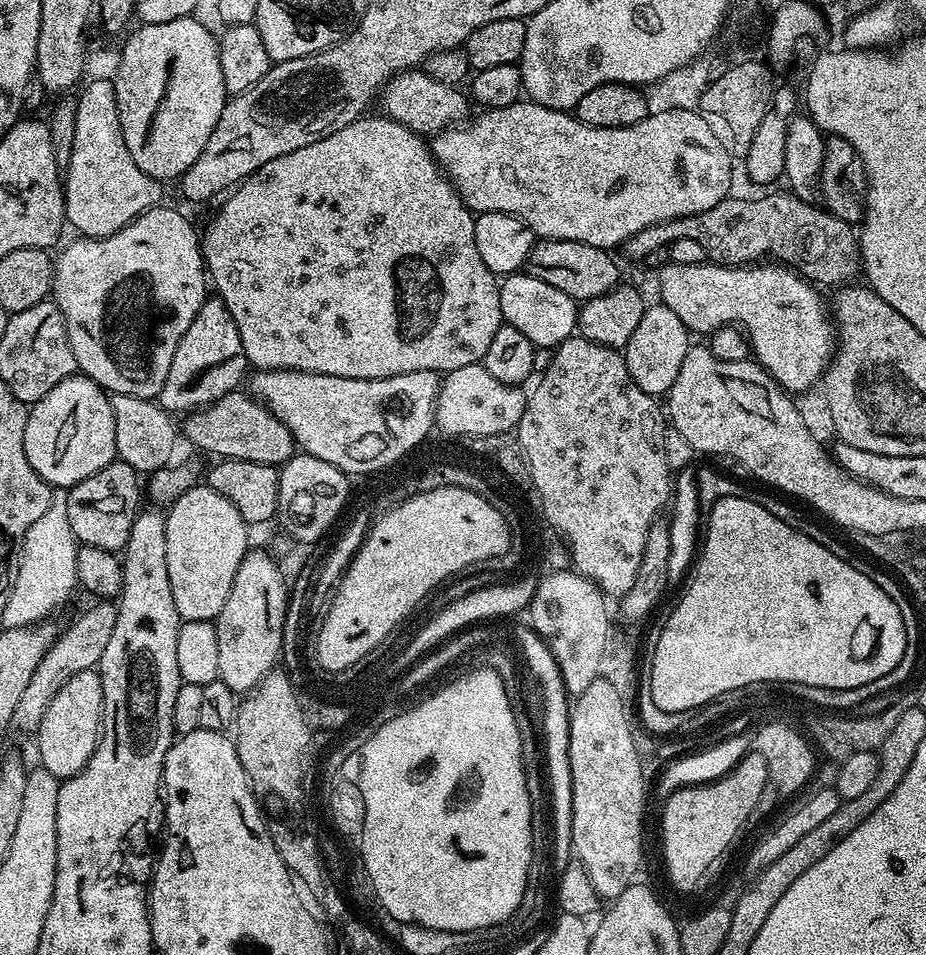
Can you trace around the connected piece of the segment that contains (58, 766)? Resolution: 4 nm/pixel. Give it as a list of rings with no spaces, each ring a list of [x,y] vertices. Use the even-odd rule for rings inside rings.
[[[99,671],[74,674],[74,678],[70,678],[70,682],[66,682],[66,686],[62,686],[62,690],[58,690],[58,694],[54,694],[54,702],[50,702],[50,706],[46,706],[46,714],[42,714],[42,722],[34,733],[36,748],[40,751],[39,767],[50,770],[50,774],[54,774],[61,782],[78,775],[94,754],[96,743],[100,740],[103,719],[104,699],[102,698]]]

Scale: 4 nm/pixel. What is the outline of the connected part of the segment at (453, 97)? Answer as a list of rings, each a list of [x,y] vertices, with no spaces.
[[[423,70],[399,72],[379,93],[378,108],[380,104],[379,111],[383,115],[390,117],[394,122],[406,125],[411,132],[435,134],[469,119],[470,100],[465,93],[464,97],[460,90],[459,87],[446,82],[438,82],[438,78],[430,78]]]

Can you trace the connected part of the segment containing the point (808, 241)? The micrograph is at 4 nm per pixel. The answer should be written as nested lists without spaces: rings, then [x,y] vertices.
[[[790,190],[770,192],[752,200],[732,199],[725,197],[717,206],[704,210],[702,214],[686,215],[678,219],[667,219],[666,222],[655,223],[654,226],[640,230],[621,245],[620,252],[632,260],[643,261],[652,251],[663,249],[665,246],[678,241],[680,238],[693,239],[702,245],[705,257],[711,262],[728,267],[743,267],[771,258],[779,263],[795,268],[805,280],[817,285],[832,284],[831,286],[848,286],[862,272],[860,263],[859,237],[855,227],[844,219],[838,219],[827,209],[820,209],[811,201],[798,198]]]

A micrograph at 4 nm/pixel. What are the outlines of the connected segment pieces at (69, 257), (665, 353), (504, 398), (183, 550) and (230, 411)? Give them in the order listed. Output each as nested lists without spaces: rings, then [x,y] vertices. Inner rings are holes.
[[[164,207],[146,210],[106,238],[75,238],[54,260],[50,296],[62,310],[77,369],[109,394],[143,400],[159,397],[182,334],[190,330],[190,322],[210,296],[201,233],[178,209]]]
[[[659,302],[653,304],[653,308],[652,305],[645,307],[642,322],[638,322],[634,334],[630,334],[630,342],[622,349],[622,355],[636,385],[646,394],[660,398],[674,386],[674,378],[678,378],[678,370],[682,370],[682,358],[686,358],[690,347],[690,333],[674,310]]]
[[[483,363],[471,364],[470,366],[458,366],[458,370],[447,373],[443,377],[440,393],[436,399],[435,427],[441,432],[493,434],[499,431],[511,433],[516,425],[520,423],[522,414],[528,405],[528,397],[523,387],[506,382],[498,382],[490,370],[486,370]]]
[[[193,486],[167,509],[164,525],[166,574],[170,574],[170,594],[174,594],[181,621],[215,621],[222,606],[226,606],[226,598],[230,598],[234,574],[238,574],[238,566],[250,550],[249,524],[222,494],[207,486]]]
[[[244,390],[226,394],[207,408],[185,415],[183,420],[183,439],[185,436],[194,447],[209,452],[212,458],[282,466],[297,451],[296,439],[285,424],[266,405]]]

